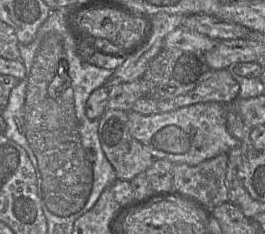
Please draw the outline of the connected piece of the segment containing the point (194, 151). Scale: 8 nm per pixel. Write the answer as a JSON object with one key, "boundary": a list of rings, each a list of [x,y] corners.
{"boundary":[[[205,102],[192,104],[174,111],[143,115],[138,112],[128,112],[130,134],[143,144],[155,160],[166,159],[173,164],[198,165],[220,154],[228,154],[235,146],[237,139],[230,134],[227,128],[228,105],[219,102]]]}

